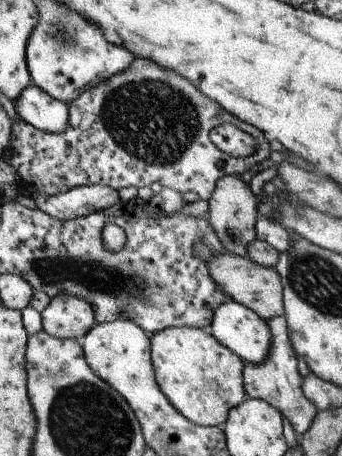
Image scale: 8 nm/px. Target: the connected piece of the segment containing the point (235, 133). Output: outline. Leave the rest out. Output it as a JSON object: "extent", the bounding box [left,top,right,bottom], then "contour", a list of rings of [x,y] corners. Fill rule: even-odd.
{"extent":[208,123,257,158],"contour":[[[224,123],[211,128],[208,138],[215,148],[233,158],[245,158],[257,150],[255,139],[233,124]]]}

